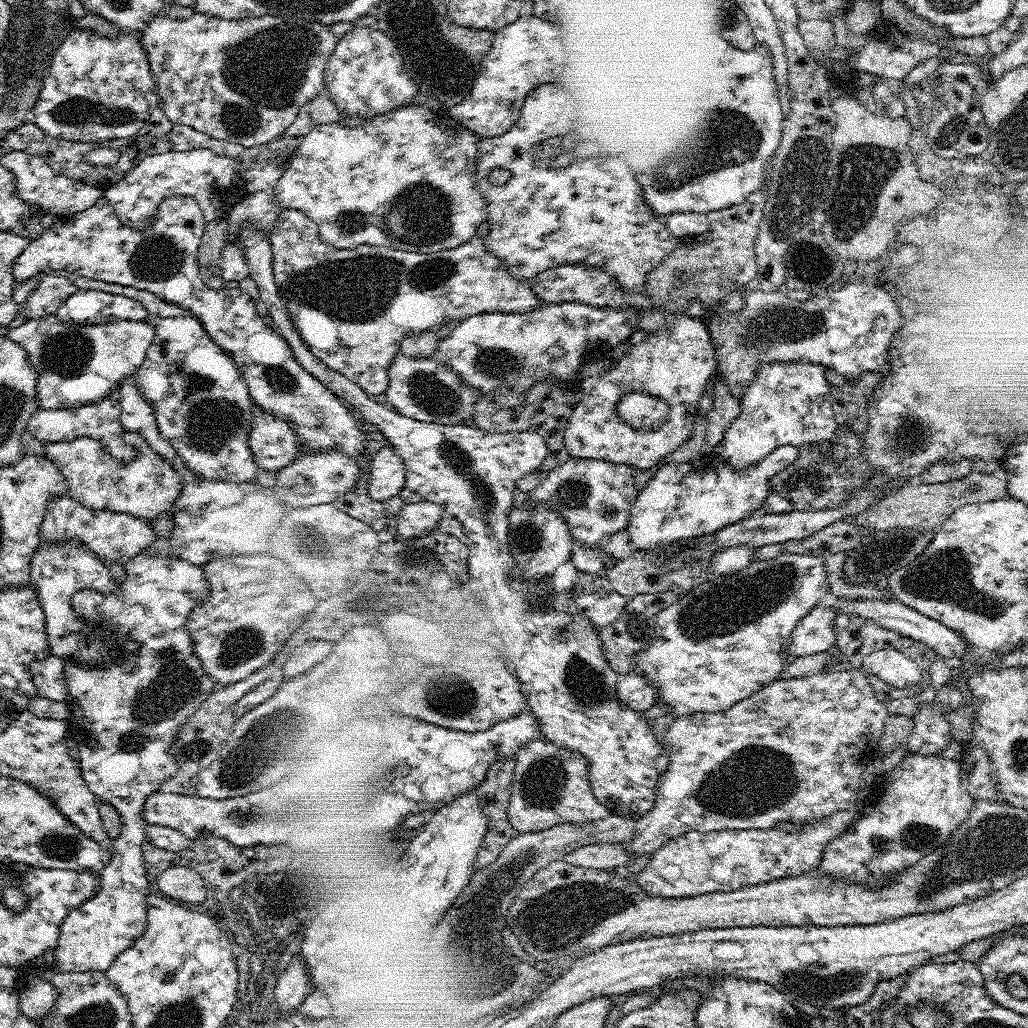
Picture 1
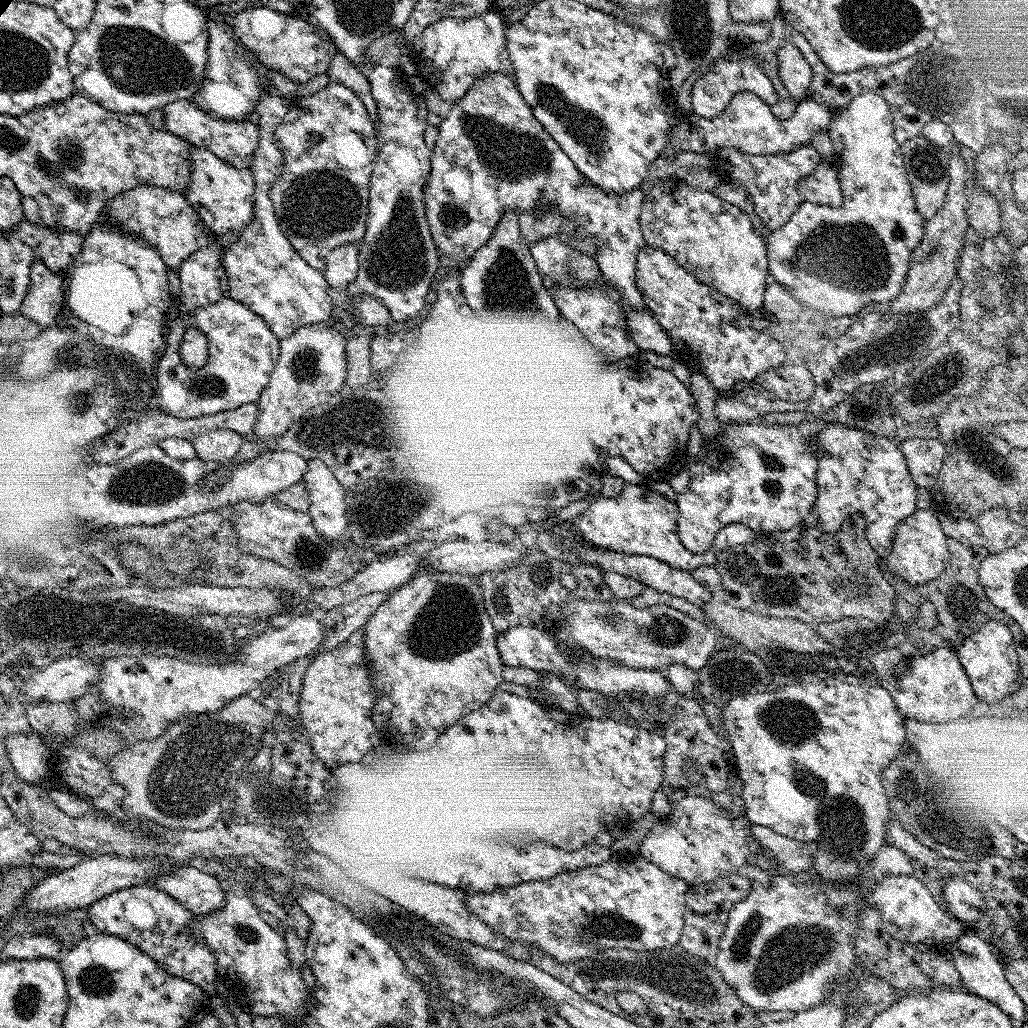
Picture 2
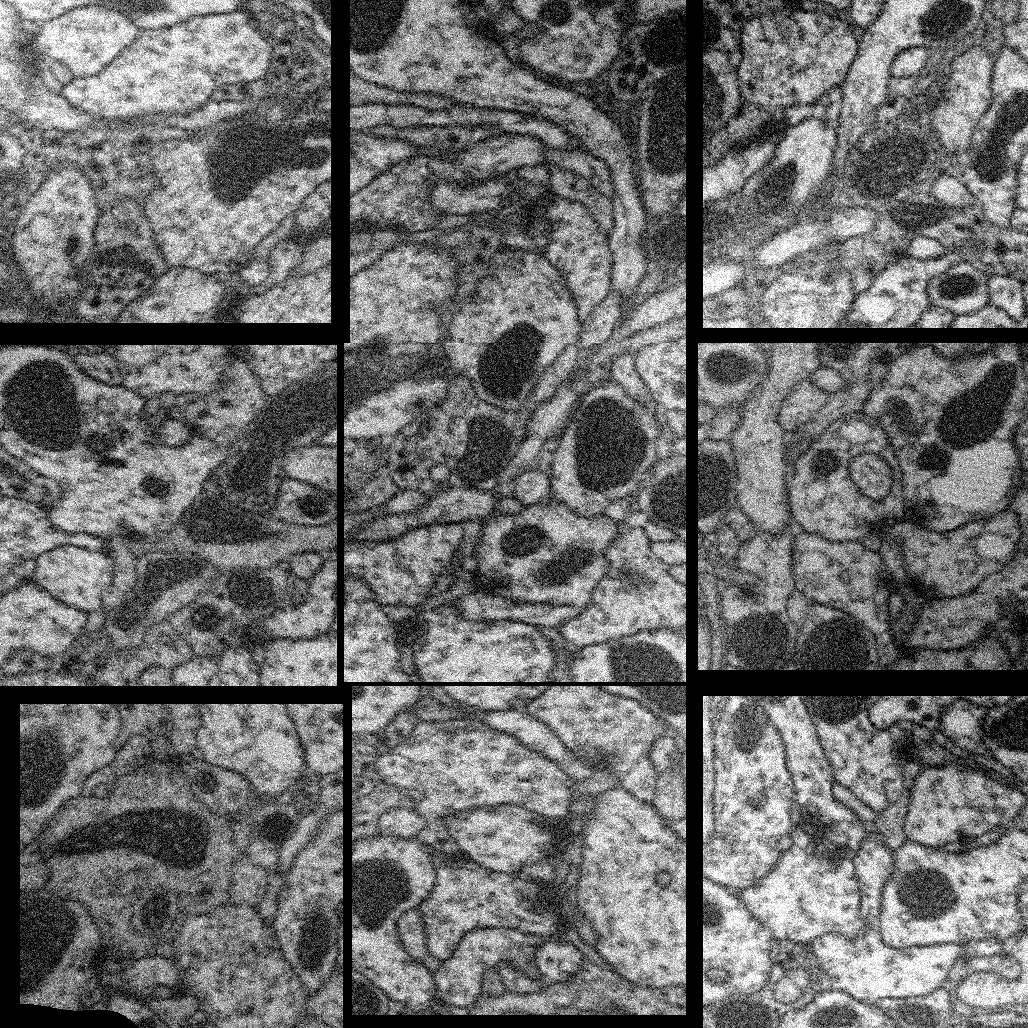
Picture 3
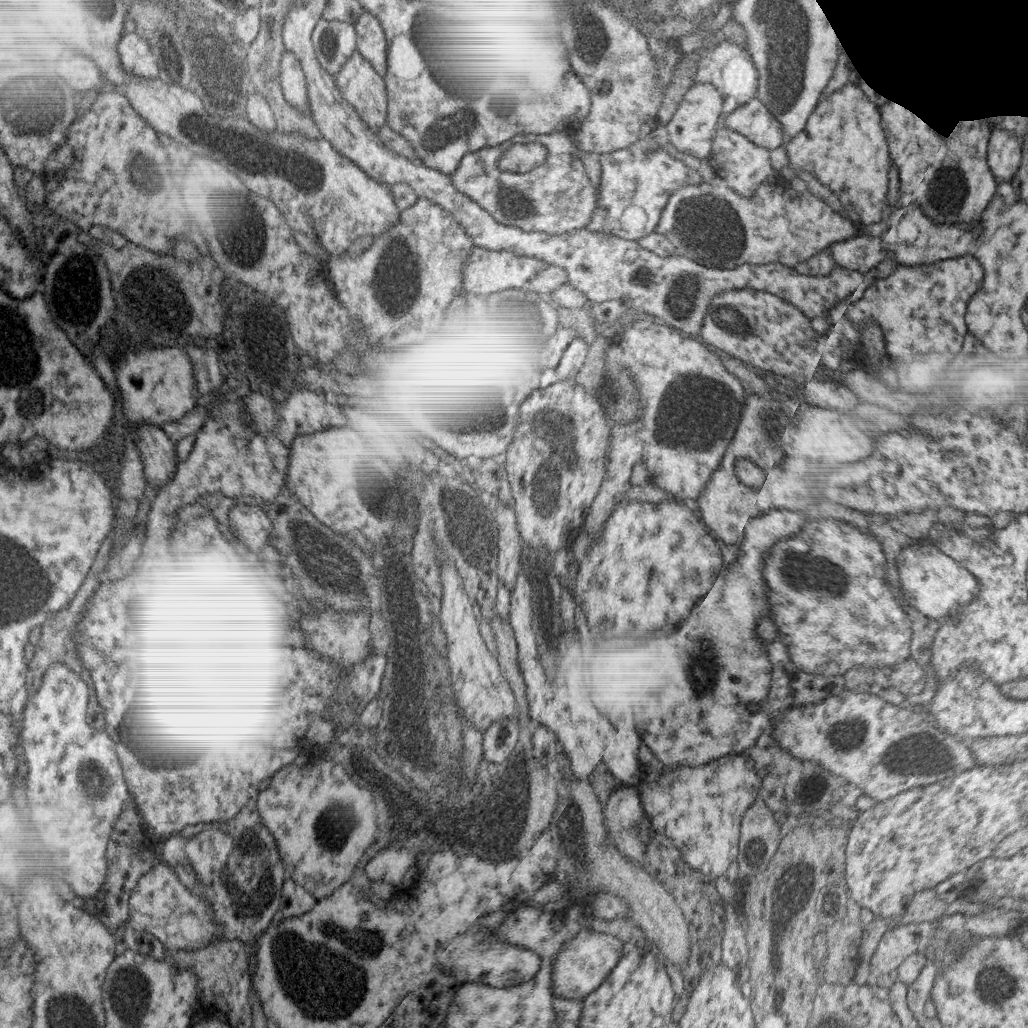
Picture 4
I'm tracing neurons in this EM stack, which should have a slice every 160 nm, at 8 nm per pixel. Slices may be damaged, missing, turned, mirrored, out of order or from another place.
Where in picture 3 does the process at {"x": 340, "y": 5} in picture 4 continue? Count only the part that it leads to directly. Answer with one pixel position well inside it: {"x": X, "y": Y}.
{"x": 1006, "y": 292}

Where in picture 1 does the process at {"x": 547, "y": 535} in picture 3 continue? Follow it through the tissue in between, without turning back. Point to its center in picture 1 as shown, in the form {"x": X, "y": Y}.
{"x": 594, "y": 499}

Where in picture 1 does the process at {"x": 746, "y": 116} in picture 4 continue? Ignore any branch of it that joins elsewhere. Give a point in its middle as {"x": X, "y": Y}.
{"x": 77, "y": 364}

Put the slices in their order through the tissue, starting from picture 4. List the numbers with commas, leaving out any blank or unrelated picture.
4, 3, 2, 1

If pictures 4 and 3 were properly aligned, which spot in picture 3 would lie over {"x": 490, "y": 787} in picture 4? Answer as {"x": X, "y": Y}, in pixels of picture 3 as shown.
{"x": 260, "y": 508}

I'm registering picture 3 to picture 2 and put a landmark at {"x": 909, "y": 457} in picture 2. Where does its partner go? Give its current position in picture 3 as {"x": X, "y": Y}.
{"x": 232, "y": 784}

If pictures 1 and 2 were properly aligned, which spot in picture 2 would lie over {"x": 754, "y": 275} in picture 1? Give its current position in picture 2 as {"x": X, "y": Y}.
{"x": 802, "y": 387}

